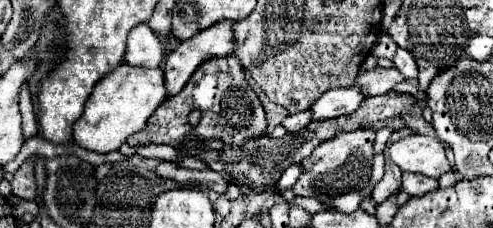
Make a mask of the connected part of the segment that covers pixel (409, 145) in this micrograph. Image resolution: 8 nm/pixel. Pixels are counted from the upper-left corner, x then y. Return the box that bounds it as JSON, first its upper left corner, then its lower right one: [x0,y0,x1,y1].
[390,134,450,178]

